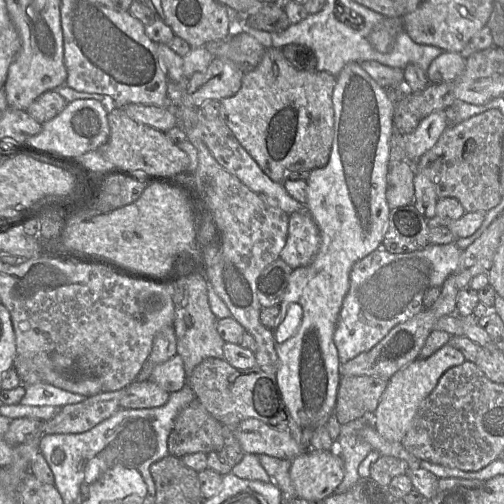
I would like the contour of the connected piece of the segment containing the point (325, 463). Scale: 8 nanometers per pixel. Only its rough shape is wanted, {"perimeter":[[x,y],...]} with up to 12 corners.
{"perimeter":[[308,449],[291,462],[296,496],[322,503],[344,477],[341,456]]}

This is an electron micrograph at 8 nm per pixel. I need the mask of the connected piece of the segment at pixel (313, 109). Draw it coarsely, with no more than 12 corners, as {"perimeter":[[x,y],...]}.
{"perimeter":[[266,49],[221,118],[275,183],[329,161],[336,77]]}

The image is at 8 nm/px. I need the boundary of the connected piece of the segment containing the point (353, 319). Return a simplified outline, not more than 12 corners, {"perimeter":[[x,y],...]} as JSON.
{"perimeter":[[455,241],[350,272],[333,335],[343,364],[421,312],[457,269]]}

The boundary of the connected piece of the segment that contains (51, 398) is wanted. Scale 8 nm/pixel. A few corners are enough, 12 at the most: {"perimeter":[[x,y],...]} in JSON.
{"perimeter":[[39,382],[26,385],[22,405],[63,407],[84,395]]}

